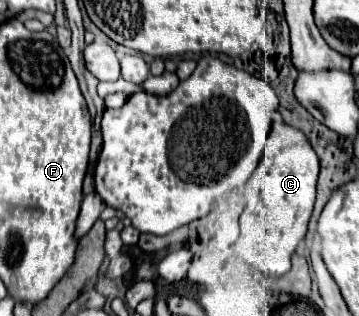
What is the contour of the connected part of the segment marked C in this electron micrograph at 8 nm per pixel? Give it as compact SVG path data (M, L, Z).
M274 123L264 157L244 187L246 207L240 215L240 237L236 241L238 255L264 275L280 277L290 269L290 257L306 235L314 207L318 169L318 155L306 135L298 127Z

